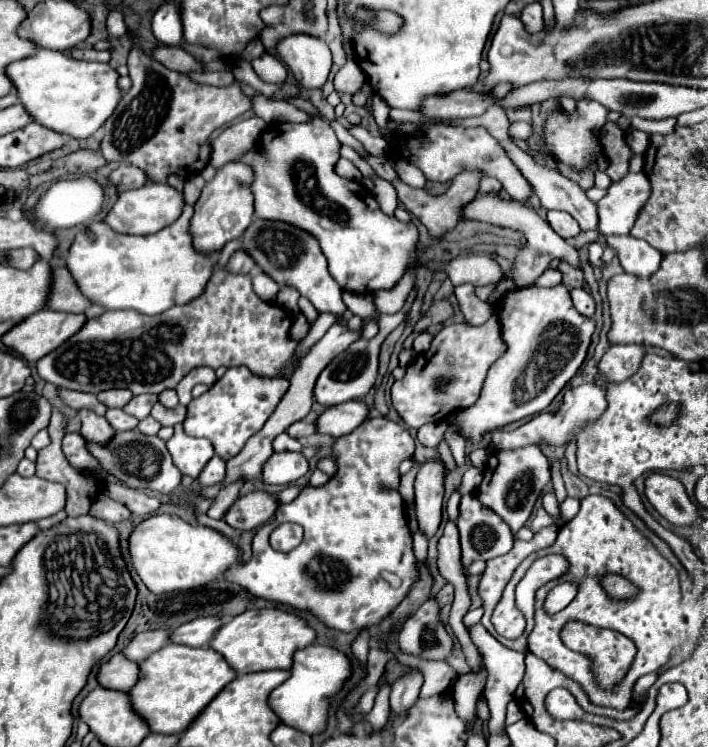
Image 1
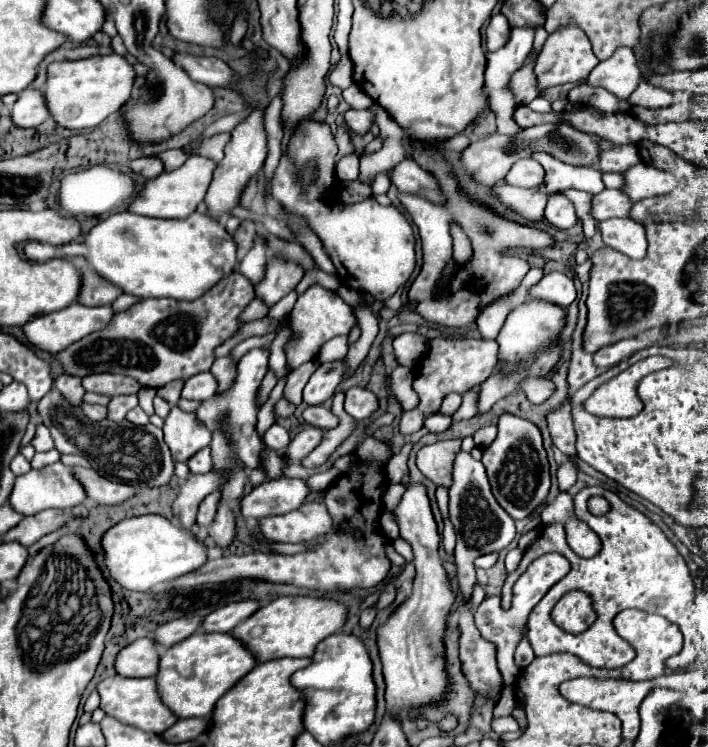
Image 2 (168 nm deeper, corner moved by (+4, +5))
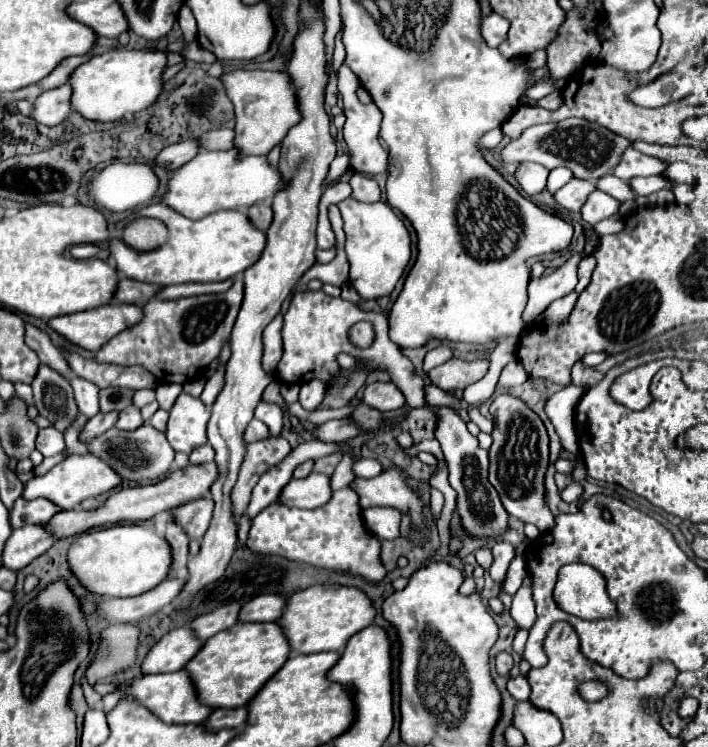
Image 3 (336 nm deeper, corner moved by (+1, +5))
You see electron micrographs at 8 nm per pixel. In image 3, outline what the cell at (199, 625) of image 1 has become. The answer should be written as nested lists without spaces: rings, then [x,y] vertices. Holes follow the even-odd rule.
[[[261,594],[245,602],[239,610],[239,622],[275,622],[285,606],[285,598],[277,594]]]

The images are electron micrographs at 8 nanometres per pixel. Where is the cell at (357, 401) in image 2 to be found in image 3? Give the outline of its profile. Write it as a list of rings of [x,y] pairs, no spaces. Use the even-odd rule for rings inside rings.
[[[375,382],[365,388],[363,402],[379,412],[393,412],[405,404],[405,396],[393,382]]]

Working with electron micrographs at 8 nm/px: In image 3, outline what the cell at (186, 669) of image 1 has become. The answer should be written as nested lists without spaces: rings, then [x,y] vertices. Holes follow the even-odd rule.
[[[239,622],[235,628],[205,640],[197,656],[193,656],[185,666],[197,700],[209,708],[245,706],[267,682],[267,678],[271,678],[289,658],[289,644],[283,638],[285,636],[275,622]]]

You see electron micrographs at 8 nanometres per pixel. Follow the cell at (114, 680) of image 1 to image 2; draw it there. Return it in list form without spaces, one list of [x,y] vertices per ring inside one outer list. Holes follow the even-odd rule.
[[[152,636],[140,638],[120,650],[116,658],[116,672],[128,678],[148,678],[158,674],[160,652],[156,648],[156,640]]]

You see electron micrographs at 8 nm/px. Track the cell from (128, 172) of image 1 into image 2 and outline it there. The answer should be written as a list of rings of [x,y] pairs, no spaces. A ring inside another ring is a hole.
[[[146,156],[146,158],[138,158],[138,160],[132,160],[130,162],[130,168],[132,172],[138,172],[146,178],[156,178],[158,174],[164,172],[164,164],[158,156]]]

